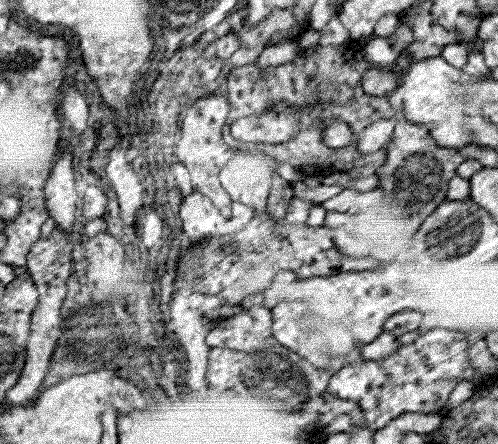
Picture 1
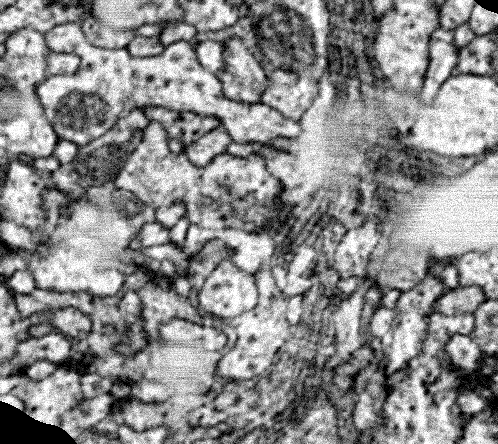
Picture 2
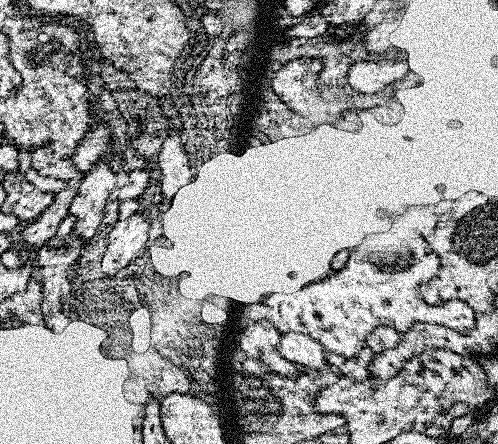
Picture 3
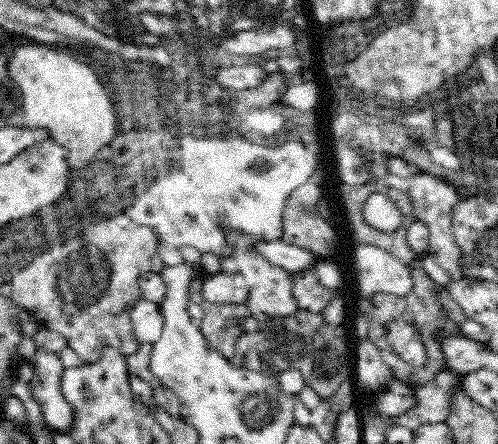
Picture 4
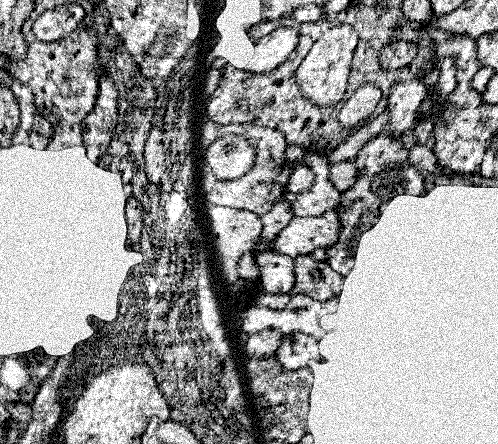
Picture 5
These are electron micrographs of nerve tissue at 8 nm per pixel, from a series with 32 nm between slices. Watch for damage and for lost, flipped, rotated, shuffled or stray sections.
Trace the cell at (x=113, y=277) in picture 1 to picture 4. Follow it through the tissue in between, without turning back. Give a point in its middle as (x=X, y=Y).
(x=250, y=77)

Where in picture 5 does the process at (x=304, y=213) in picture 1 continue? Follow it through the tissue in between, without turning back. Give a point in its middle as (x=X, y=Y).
(x=281, y=214)

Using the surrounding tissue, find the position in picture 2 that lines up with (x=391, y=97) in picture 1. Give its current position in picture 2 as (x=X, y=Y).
(x=72, y=305)

